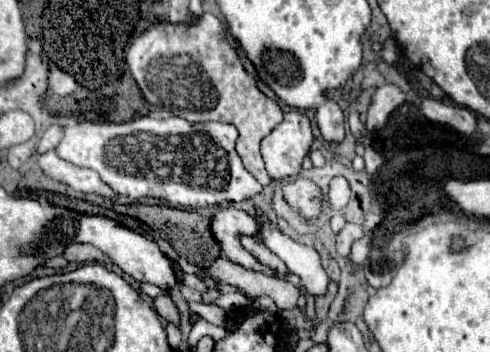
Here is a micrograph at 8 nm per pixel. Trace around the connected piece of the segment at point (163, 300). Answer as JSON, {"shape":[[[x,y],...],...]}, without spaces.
{"shape":[[[161,295],[161,297],[155,297],[155,311],[169,323],[177,325],[179,327],[179,309],[177,305],[167,297],[167,295]]]}

